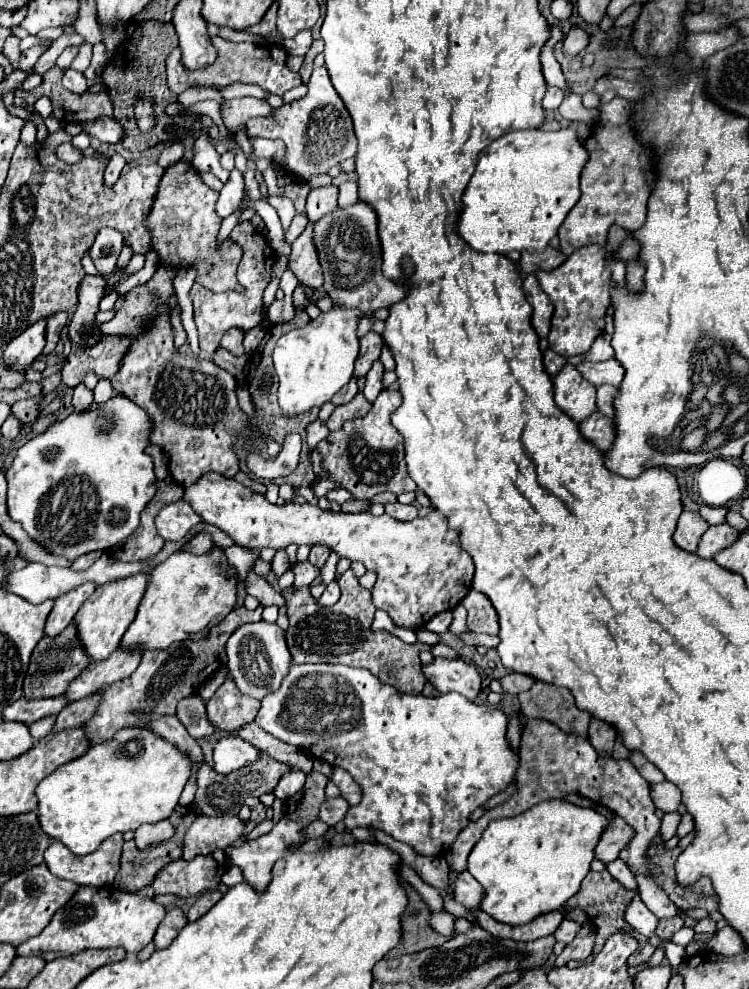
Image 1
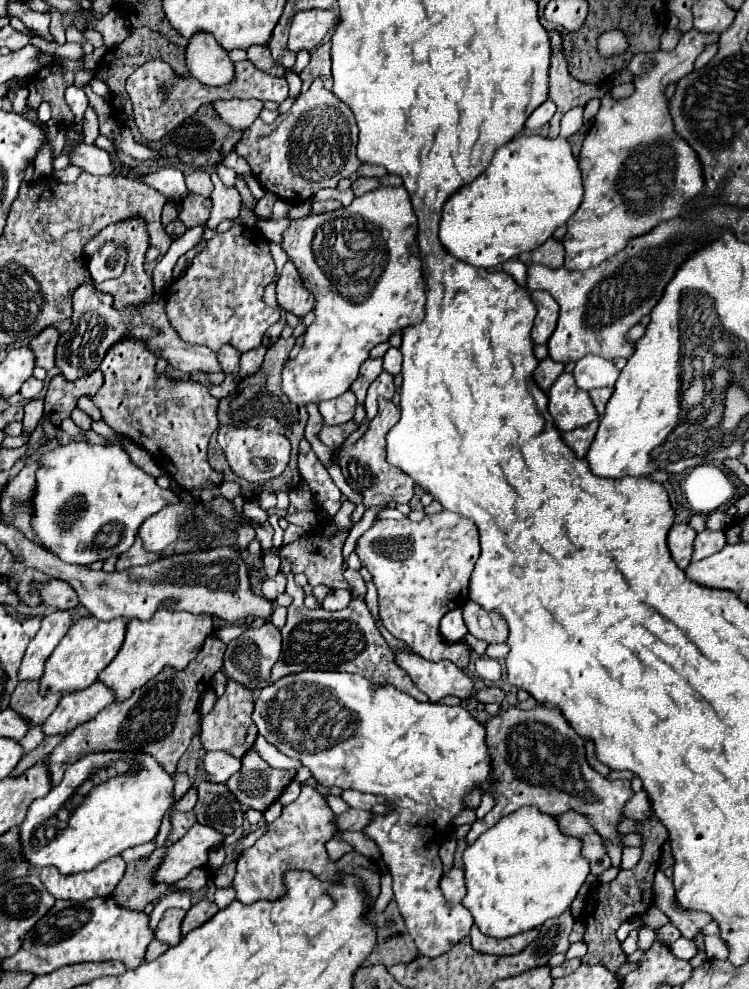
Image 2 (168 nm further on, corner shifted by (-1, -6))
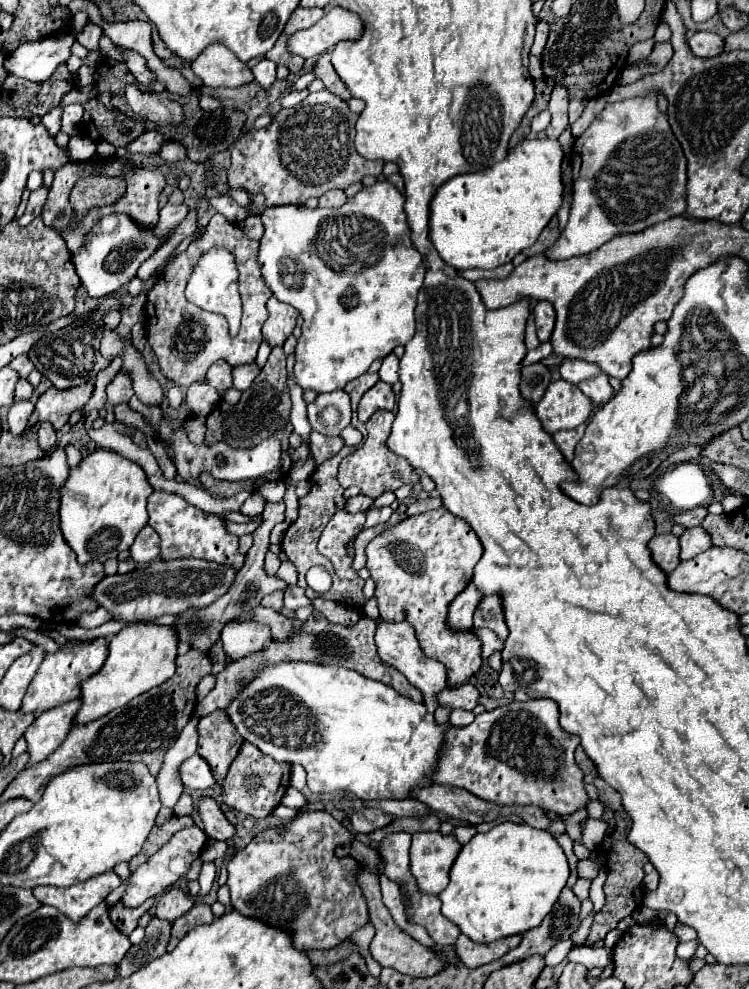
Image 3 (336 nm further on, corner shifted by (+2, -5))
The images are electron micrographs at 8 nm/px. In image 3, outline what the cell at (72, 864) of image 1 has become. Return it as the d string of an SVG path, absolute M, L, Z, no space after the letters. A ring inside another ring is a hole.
M108 871L100 877L92 877L80 885L72 887L36 887L34 895L42 905L58 907L68 919L78 923L84 915L90 913L96 905L100 905L118 885L120 877L114 871Z

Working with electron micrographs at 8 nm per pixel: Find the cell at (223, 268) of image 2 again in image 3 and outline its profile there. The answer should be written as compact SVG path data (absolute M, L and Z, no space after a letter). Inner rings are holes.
M216 213L208 223L206 233L200 239L196 239L194 243L190 243L190 247L184 253L180 253L172 263L168 263L164 273L156 279L156 283L148 291L146 323L148 323L148 343L154 351L154 355L158 357L160 371L166 379L174 381L180 387L190 387L192 383L202 381L206 377L208 367L212 363L216 363L218 359L228 361L232 367L238 367L244 363L254 363L258 347L262 343L260 331L262 331L264 321L268 319L266 301L272 295L270 289L264 287L264 281L260 277L256 249L258 249L256 241L246 239L244 233L234 223L230 223L226 217ZM210 247L226 247L228 251L232 251L236 255L236 265L240 271L240 297L242 297L242 305L244 305L242 327L236 335L228 333L228 323L222 315L208 313L184 297L184 287L186 287L186 281L188 281L196 261Z

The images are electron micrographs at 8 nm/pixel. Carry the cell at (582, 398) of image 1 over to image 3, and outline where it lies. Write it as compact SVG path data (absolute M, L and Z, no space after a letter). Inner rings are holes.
M558 379L548 385L534 413L548 433L556 433L586 423L592 415L592 403L576 385Z

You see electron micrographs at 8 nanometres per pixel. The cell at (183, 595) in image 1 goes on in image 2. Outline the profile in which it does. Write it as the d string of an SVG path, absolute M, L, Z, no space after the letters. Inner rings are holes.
M159 608L149 620L131 620L127 624L125 642L113 662L99 674L99 680L115 690L117 700L131 696L135 688L141 688L147 680L157 676L163 666L173 666L175 670L185 668L203 646L205 638L213 632L213 616L195 616L189 612L175 612L169 608Z

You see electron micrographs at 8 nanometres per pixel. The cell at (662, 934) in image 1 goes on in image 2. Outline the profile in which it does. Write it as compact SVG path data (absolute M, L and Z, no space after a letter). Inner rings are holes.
M665 924L657 930L655 934L655 942L661 942L661 944L673 944L677 938L681 938L681 932L677 926L673 924Z

